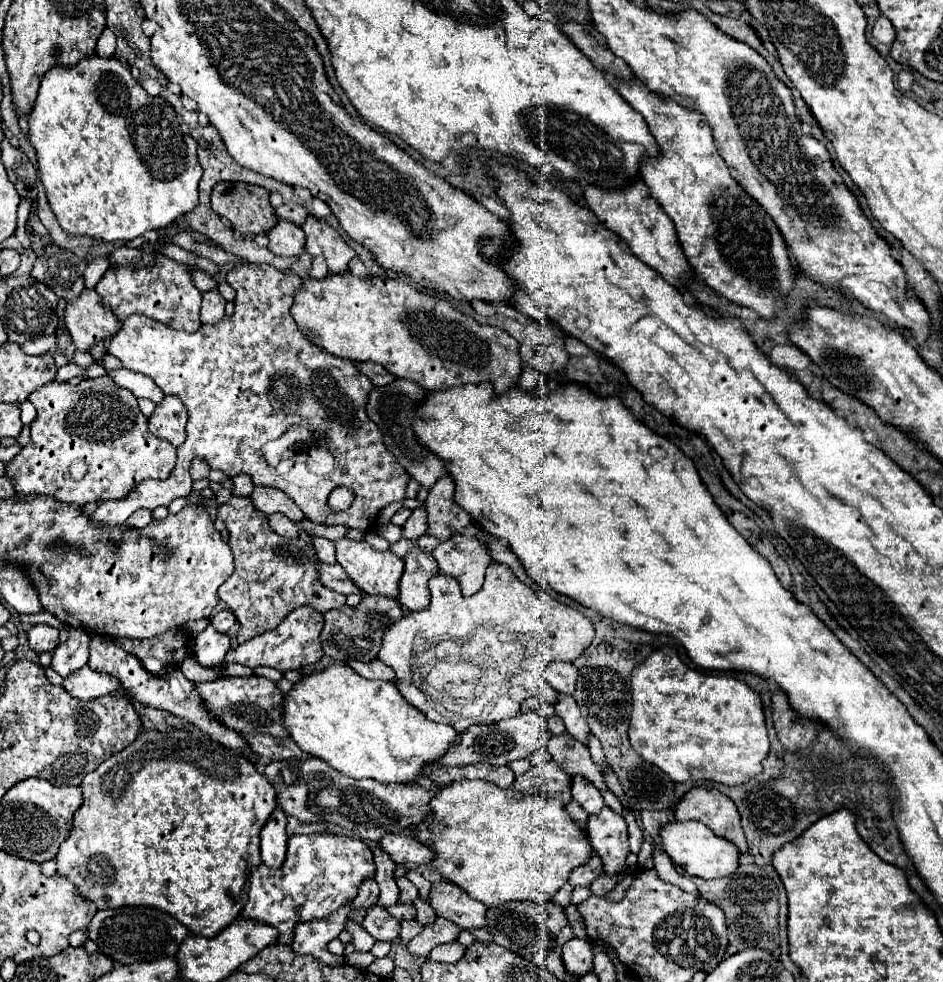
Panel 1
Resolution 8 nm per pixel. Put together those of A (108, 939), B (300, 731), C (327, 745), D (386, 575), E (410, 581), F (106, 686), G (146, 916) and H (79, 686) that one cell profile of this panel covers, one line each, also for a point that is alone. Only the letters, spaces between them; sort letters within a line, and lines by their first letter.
A G
B C
D
E
F H

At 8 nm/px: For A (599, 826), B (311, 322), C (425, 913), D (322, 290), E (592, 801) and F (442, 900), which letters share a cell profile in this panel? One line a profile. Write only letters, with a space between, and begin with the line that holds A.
A
B D
C
E
F

